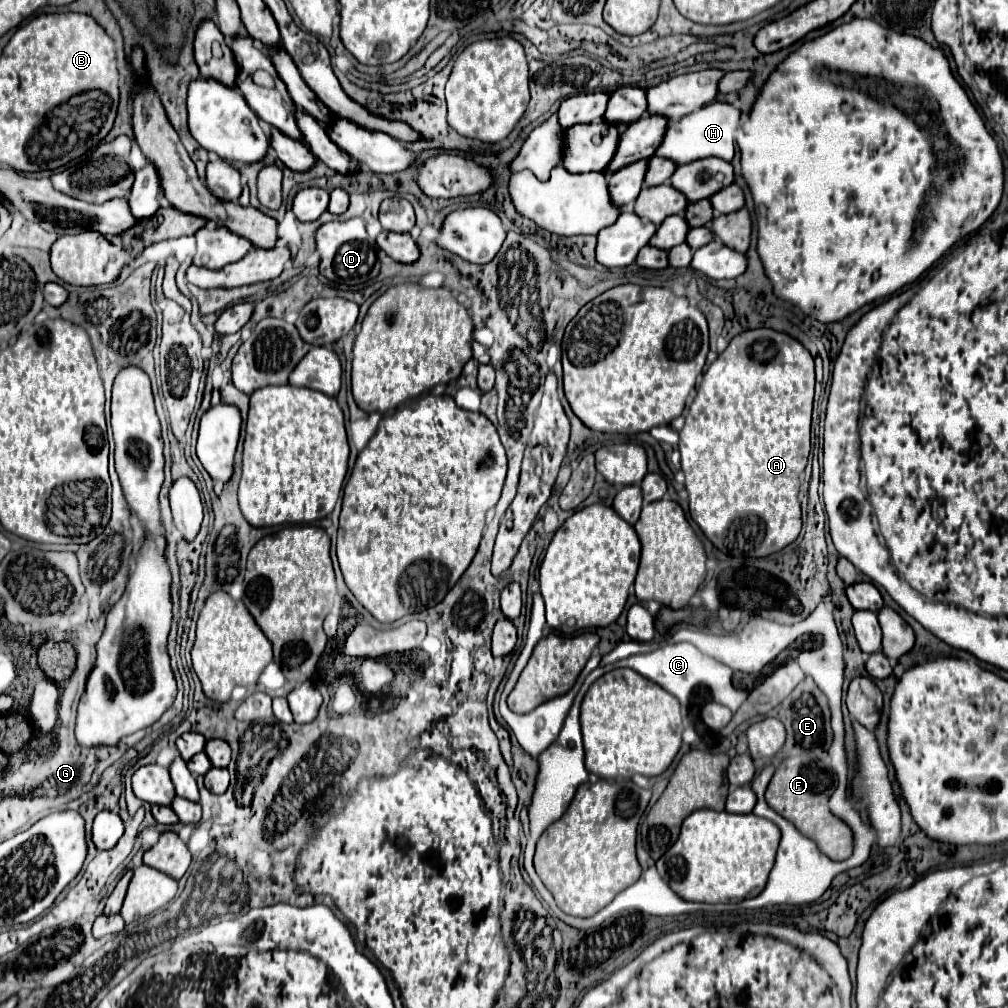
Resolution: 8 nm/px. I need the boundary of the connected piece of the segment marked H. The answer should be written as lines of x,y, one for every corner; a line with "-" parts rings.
713,102
703,106
697,112
691,112
683,116
679,122
669,122
663,142
657,148
657,156
661,158
671,158
677,166
679,164
689,164
693,160
717,156
723,160
731,160
735,154
735,128
739,124
739,110
731,104
723,102

